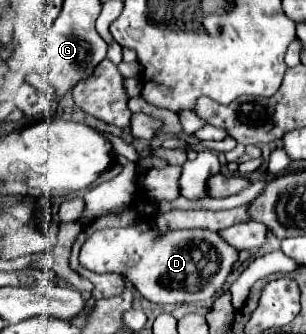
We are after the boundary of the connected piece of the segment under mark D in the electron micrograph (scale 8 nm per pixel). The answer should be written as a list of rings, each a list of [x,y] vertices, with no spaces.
[[[139,225],[135,229],[99,229],[87,237],[81,247],[79,263],[95,273],[121,273],[127,275],[135,289],[151,303],[175,305],[175,303],[195,303],[213,297],[225,283],[231,273],[233,263],[237,261],[237,249],[227,245],[219,233],[213,231],[177,231],[177,233],[159,233],[159,229],[149,225]]]

